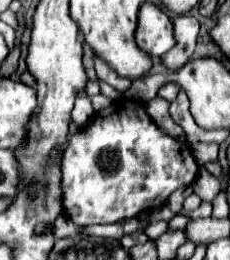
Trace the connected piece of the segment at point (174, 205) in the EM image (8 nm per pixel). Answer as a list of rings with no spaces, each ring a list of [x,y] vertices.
[[[187,186],[187,188],[183,188],[183,190],[175,190],[175,194],[171,194],[171,198],[167,200],[167,206],[175,212],[175,214],[179,214],[181,210],[183,210],[183,202],[185,202],[185,198],[187,198],[187,194],[191,194],[191,186]]]

